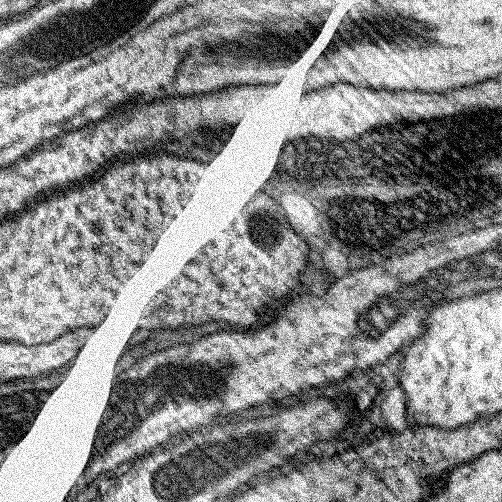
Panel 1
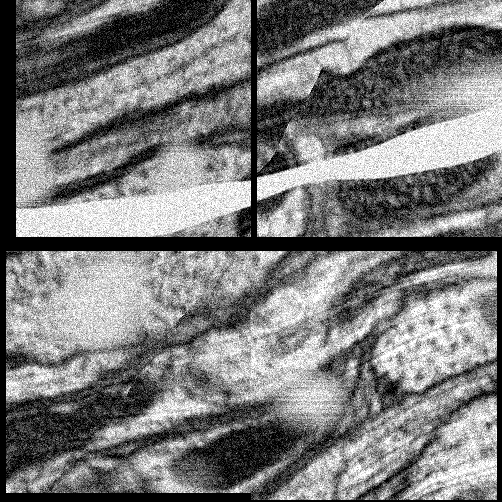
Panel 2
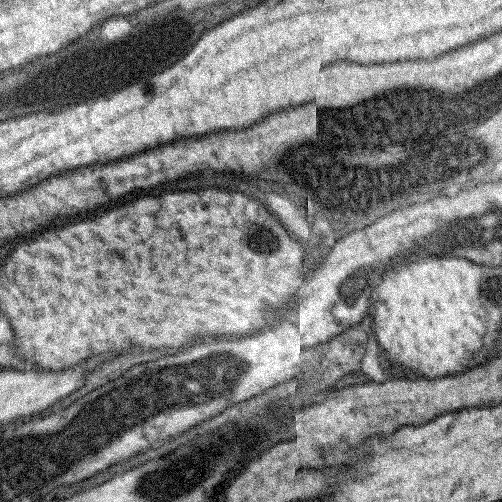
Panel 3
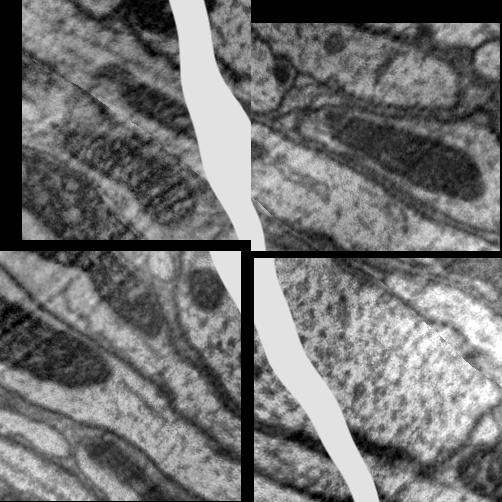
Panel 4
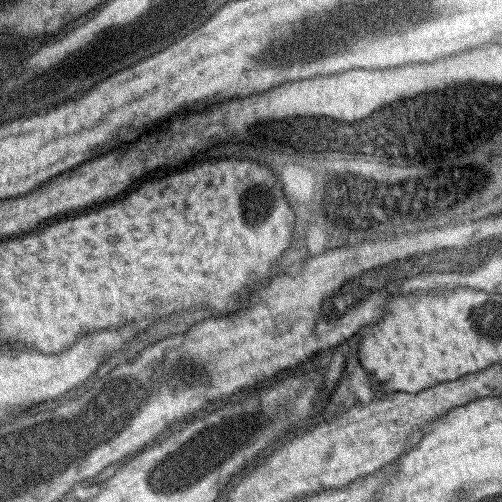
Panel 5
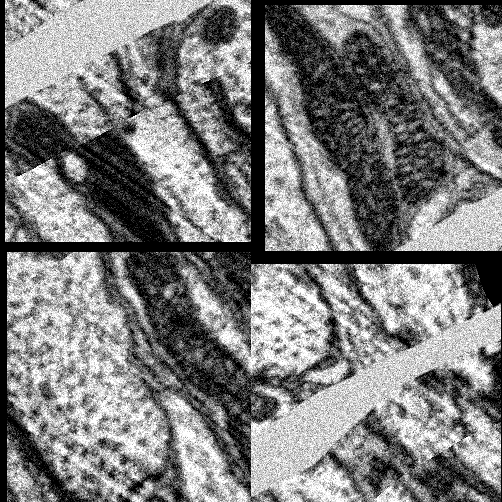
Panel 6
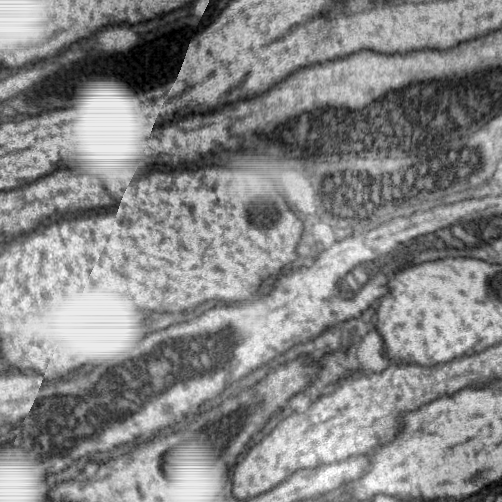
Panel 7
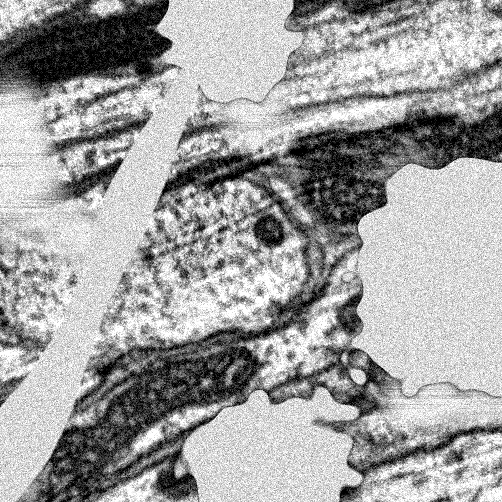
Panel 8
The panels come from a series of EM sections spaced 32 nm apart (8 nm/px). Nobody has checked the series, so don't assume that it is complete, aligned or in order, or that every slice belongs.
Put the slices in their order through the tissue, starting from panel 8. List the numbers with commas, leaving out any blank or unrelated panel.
8, 3, 6, 7, 1, 5, 2, 4

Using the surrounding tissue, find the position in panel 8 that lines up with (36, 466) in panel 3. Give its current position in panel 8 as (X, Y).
(83, 458)

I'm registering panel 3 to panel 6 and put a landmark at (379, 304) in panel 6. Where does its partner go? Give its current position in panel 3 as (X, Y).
(431, 428)

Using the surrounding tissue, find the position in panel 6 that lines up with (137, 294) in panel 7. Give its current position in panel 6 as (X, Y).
(115, 365)

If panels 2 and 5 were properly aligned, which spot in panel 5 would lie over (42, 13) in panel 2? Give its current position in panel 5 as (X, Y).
(41, 29)

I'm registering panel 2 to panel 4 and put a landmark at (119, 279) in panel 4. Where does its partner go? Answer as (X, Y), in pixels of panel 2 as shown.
(323, 98)

